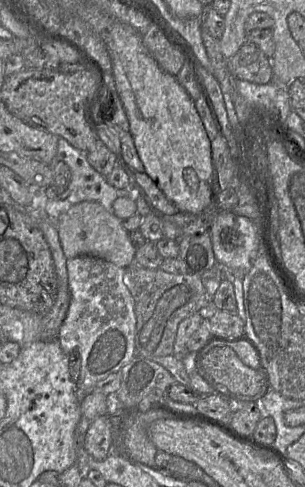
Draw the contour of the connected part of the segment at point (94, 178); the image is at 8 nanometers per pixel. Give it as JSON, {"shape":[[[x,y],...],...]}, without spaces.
{"shape":[[[63,137],[58,138],[58,148],[55,161],[63,161],[67,164],[71,172],[70,183],[68,185],[69,196],[65,200],[49,199],[46,203],[45,210],[49,216],[49,220],[56,226],[58,230],[59,216],[68,210],[72,205],[83,201],[94,201],[100,203],[108,212],[114,213],[113,203],[118,197],[130,197],[137,206],[137,214],[145,217],[149,214],[148,208],[142,198],[132,189],[117,189],[111,186],[106,178],[98,173],[88,162],[87,153],[73,147]]]}

